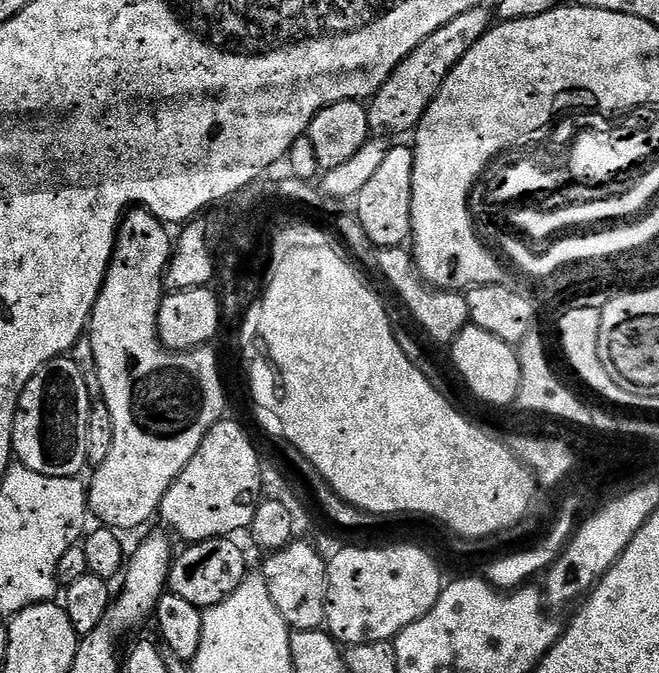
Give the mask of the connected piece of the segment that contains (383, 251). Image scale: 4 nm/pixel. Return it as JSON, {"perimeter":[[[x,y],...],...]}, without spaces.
{"perimeter":[[[407,247],[381,248],[375,255],[381,274],[392,283],[392,288],[400,295],[401,302],[412,311],[412,316],[418,323],[424,324],[430,335],[447,341],[449,338],[455,338],[460,329],[469,327],[467,299],[459,292],[433,290],[425,284],[416,268],[413,253]]]}

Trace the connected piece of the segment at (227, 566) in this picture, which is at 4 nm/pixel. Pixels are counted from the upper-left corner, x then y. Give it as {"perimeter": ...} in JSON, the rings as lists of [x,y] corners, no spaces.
{"perimeter":[[[215,536],[212,540],[198,540],[187,545],[184,553],[177,555],[168,571],[167,591],[178,598],[186,598],[201,610],[213,608],[218,602],[230,598],[234,590],[249,575],[248,560],[235,544],[235,539]]]}

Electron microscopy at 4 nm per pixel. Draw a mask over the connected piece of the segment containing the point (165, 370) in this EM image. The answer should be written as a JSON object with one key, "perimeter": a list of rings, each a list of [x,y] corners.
{"perimeter":[[[139,206],[124,213],[120,229],[116,231],[116,249],[104,279],[98,302],[90,317],[90,337],[102,382],[102,402],[114,418],[114,446],[100,468],[91,473],[92,484],[87,485],[88,506],[101,525],[113,530],[140,528],[160,511],[160,503],[170,486],[186,470],[190,458],[198,454],[202,438],[219,420],[225,419],[224,407],[228,396],[220,377],[220,364],[211,347],[193,348],[190,352],[170,352],[160,341],[156,329],[160,302],[166,295],[165,272],[172,257],[174,240],[168,237],[164,221],[151,216],[147,208]]]}

